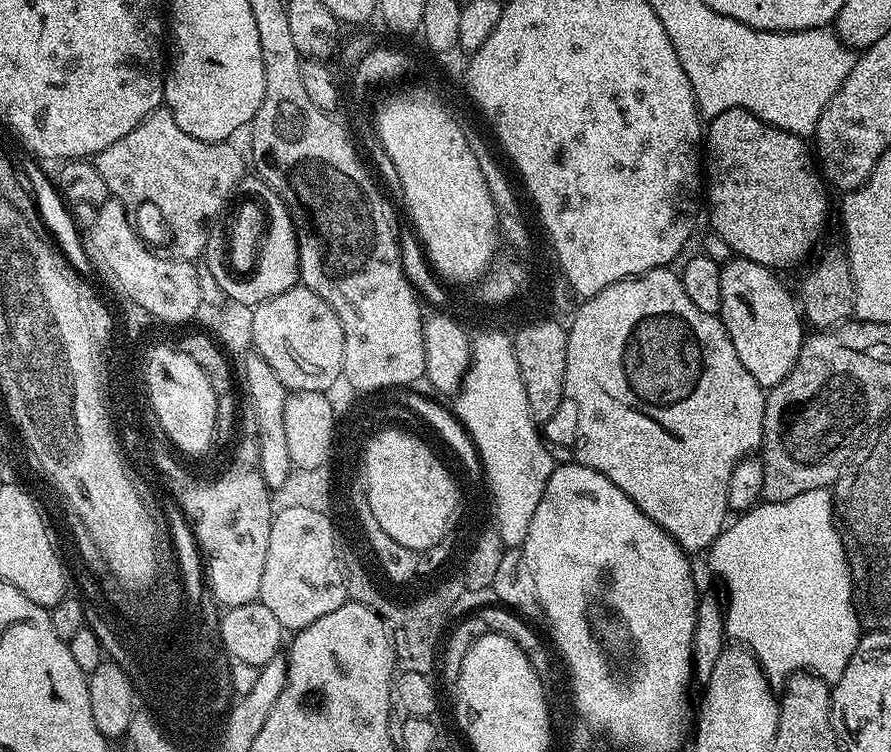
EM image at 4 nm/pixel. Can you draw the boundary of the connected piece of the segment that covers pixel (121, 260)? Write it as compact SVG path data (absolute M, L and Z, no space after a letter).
M109 198L105 204L97 208L94 226L86 234L87 243L95 259L105 260L108 263L109 270L118 278L116 279L118 284L129 289L132 296L137 298L139 308L150 308L157 315L173 320L189 316L195 321L199 308L202 308L196 264L175 258L167 260L166 257L151 252L136 237L136 232L132 229L127 214L124 213L124 204L123 199Z

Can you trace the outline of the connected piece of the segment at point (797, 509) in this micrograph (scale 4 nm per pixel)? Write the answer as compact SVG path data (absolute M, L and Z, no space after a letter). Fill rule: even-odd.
M819 488L818 490L806 490L806 494L794 494L794 498L786 498L786 502L761 502L751 508L749 512L737 515L735 519L718 534L718 538L710 549L713 570L718 575L724 576L725 582L728 583L728 602L726 600L726 615L724 617L725 633L731 639L733 636L736 639L733 641L737 645L747 648L755 656L761 670L764 671L764 677L773 689L783 689L793 672L810 672L829 682L842 678L842 670L846 670L846 662L850 662L860 641L862 625L857 605L854 603L852 571L848 569L848 559L840 541L840 530L834 515L832 492L826 488Z

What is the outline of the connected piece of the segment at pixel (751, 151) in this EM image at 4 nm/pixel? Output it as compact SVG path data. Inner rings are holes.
M728 108L722 114L711 117L709 124L712 125L709 128L707 125L706 128L706 212L712 215L711 227L719 236L726 238L726 242L732 247L736 256L745 256L746 259L773 270L781 270L780 268L788 268L791 264L798 263L819 242L820 235L824 232L824 223L828 220L828 196L824 193L826 184L821 173L814 167L813 153L810 148L810 153L808 153L808 148L804 145L807 143L801 137L762 122L754 113L747 112L745 108Z

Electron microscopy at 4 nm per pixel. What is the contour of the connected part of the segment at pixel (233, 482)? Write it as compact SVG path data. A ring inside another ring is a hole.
M259 471L228 472L209 484L200 484L182 496L182 509L190 521L196 547L206 561L206 584L225 609L253 603L262 586L266 546L274 515L270 489Z

